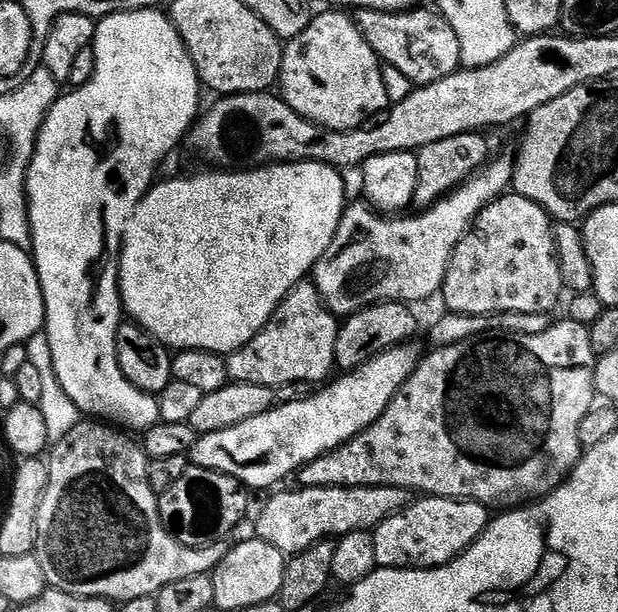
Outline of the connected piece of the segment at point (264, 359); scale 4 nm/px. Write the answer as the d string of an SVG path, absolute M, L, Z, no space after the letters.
M305 278L296 283L253 340L227 357L228 379L238 384L276 388L300 380L325 379L324 364L336 363L338 318L324 305L315 283Z

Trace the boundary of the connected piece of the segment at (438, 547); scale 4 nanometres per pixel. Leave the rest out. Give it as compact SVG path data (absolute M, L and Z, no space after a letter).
M448 496L413 499L398 514L386 518L372 532L374 558L381 568L437 568L458 558L488 528L490 510L477 500L451 500Z

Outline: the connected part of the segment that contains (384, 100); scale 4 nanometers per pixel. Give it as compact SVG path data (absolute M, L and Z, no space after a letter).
M344 10L313 15L310 26L284 44L278 92L302 118L343 132L358 127L390 103L382 61Z

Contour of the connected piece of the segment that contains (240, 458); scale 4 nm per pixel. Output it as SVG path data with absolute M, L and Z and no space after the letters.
M408 342L397 344L362 366L340 374L333 384L320 386L325 388L318 389L313 396L301 395L289 404L277 403L269 412L254 414L254 418L246 418L238 426L200 436L191 450L191 463L197 468L230 474L249 490L275 489L280 486L275 484L282 483L287 476L295 477L314 458L353 440L384 413L422 359L412 346Z

